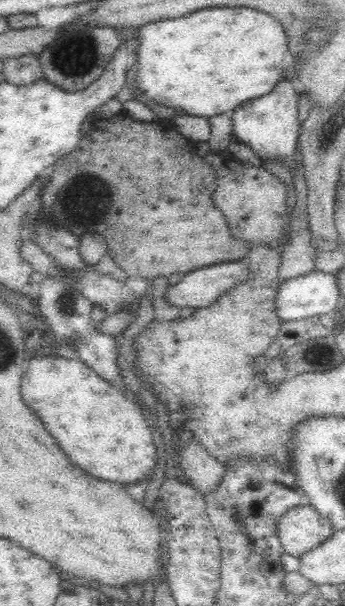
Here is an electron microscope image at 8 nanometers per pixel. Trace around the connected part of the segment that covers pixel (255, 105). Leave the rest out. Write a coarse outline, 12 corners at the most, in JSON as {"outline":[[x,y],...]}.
{"outline":[[292,79],[231,112],[235,139],[260,166],[296,169],[299,95]]}

